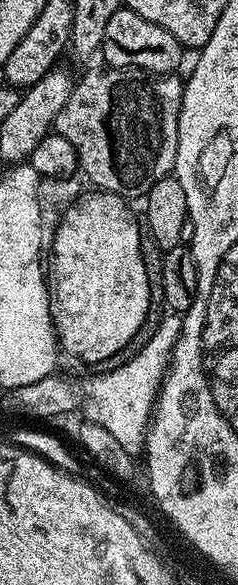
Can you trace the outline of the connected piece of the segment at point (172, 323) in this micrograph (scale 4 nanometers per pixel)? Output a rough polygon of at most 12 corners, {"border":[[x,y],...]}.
{"border":[[167,314],[125,364],[86,384],[82,412],[136,454],[172,362]]}

